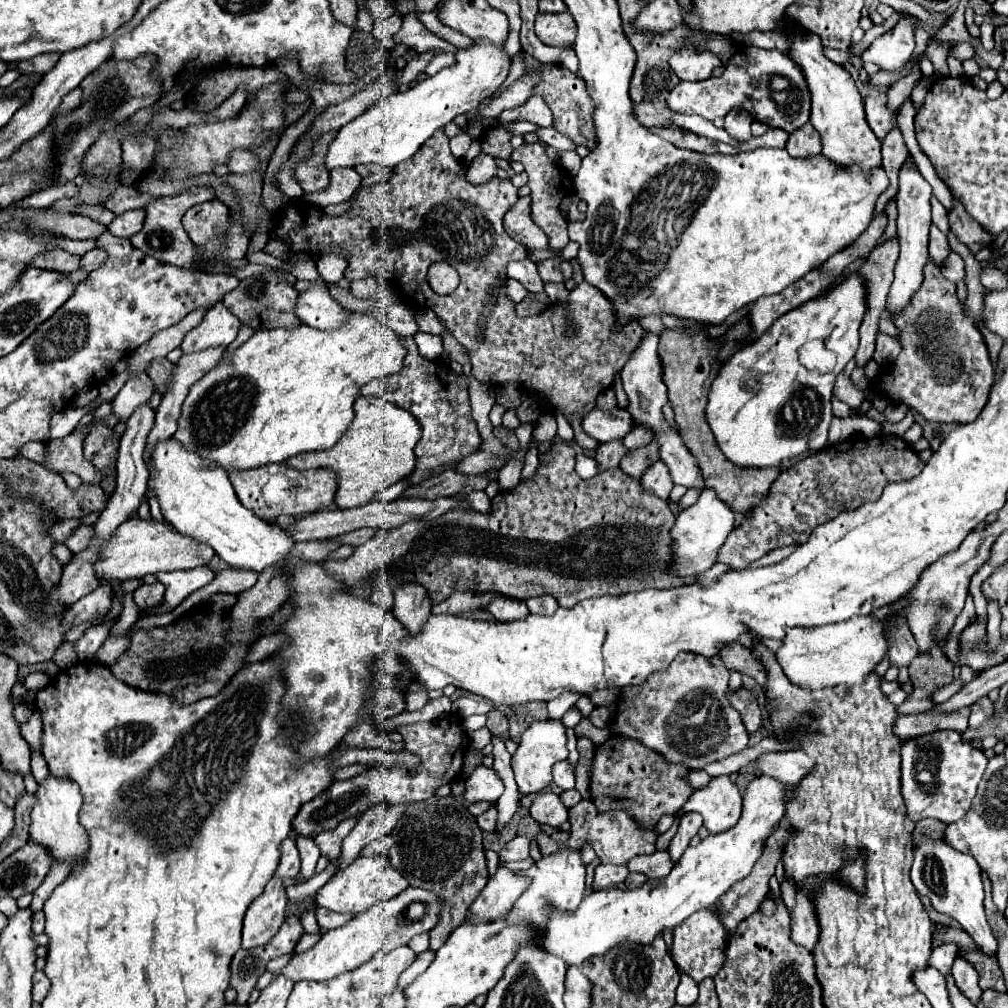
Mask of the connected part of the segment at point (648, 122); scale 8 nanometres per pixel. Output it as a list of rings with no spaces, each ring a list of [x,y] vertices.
[[[642,101],[634,103],[634,115],[638,115],[638,121],[644,127],[666,127],[670,125],[668,117],[672,113],[662,101]]]

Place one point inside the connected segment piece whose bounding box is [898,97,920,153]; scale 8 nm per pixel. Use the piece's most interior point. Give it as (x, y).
(906, 116)

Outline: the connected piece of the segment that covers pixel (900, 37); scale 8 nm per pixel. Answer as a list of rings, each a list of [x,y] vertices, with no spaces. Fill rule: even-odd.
[[[904,13],[902,19],[894,25],[894,29],[890,29],[882,37],[878,37],[862,53],[862,61],[878,63],[886,71],[902,71],[914,51],[916,27],[918,27],[916,19],[908,13]]]

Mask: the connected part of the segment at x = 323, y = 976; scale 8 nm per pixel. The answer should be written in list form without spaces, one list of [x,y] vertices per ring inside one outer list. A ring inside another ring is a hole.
[[[408,887],[400,895],[396,895],[394,899],[378,903],[372,909],[352,917],[346,925],[326,931],[312,949],[308,949],[304,953],[296,953],[292,957],[290,963],[282,969],[282,975],[292,979],[294,983],[298,983],[302,979],[308,979],[308,981],[332,979],[340,973],[346,973],[346,971],[352,971],[354,967],[360,967],[362,963],[372,959],[374,953],[378,953],[380,949],[392,951],[396,947],[406,945],[414,935],[418,935],[422,931],[430,931],[432,927],[436,927],[438,921],[440,921],[440,897],[432,895],[432,891],[428,891],[428,889]],[[412,903],[424,903],[424,915],[420,919],[408,917],[408,907]]]

